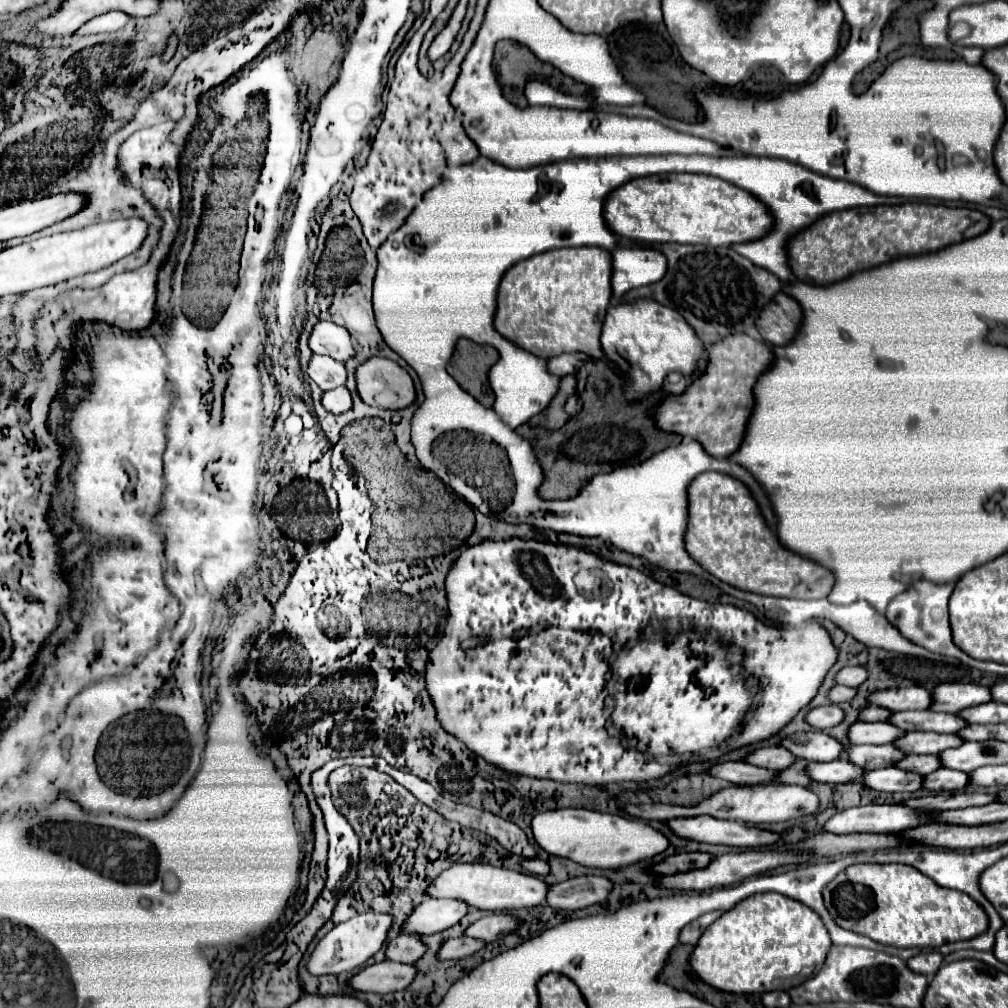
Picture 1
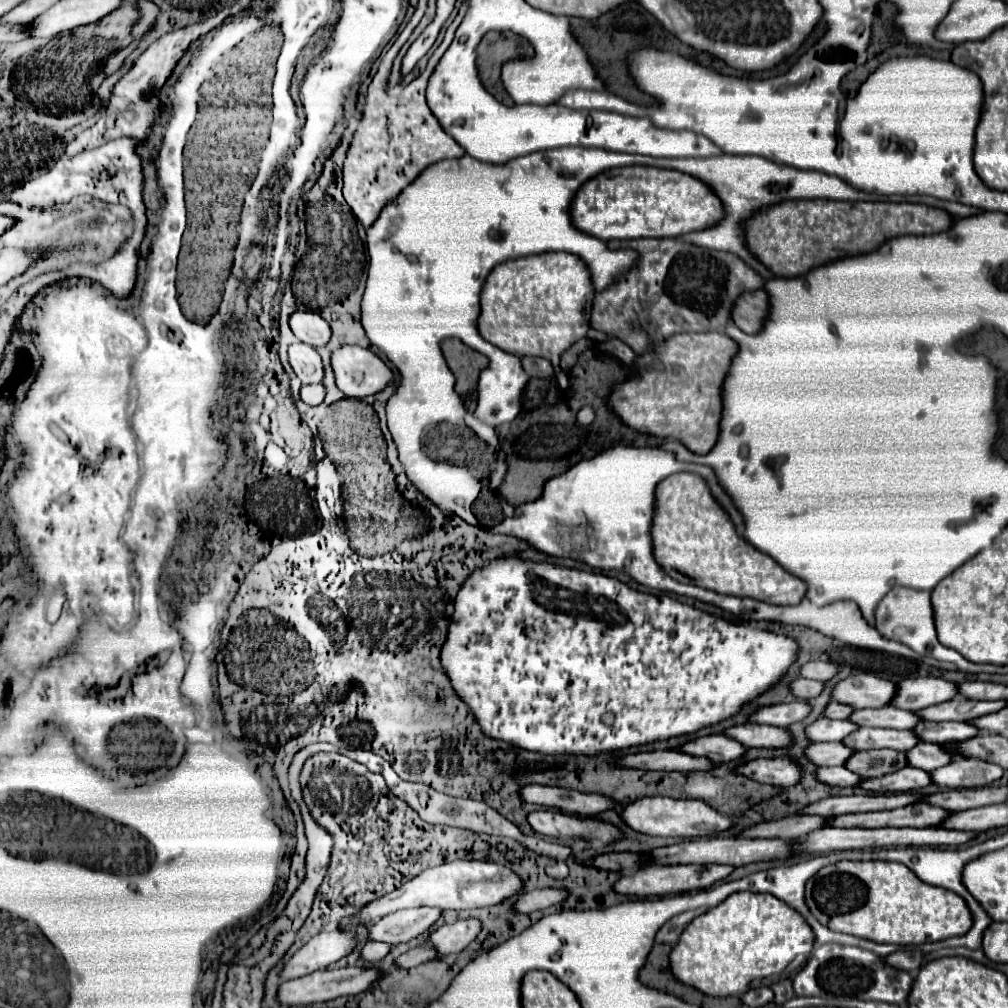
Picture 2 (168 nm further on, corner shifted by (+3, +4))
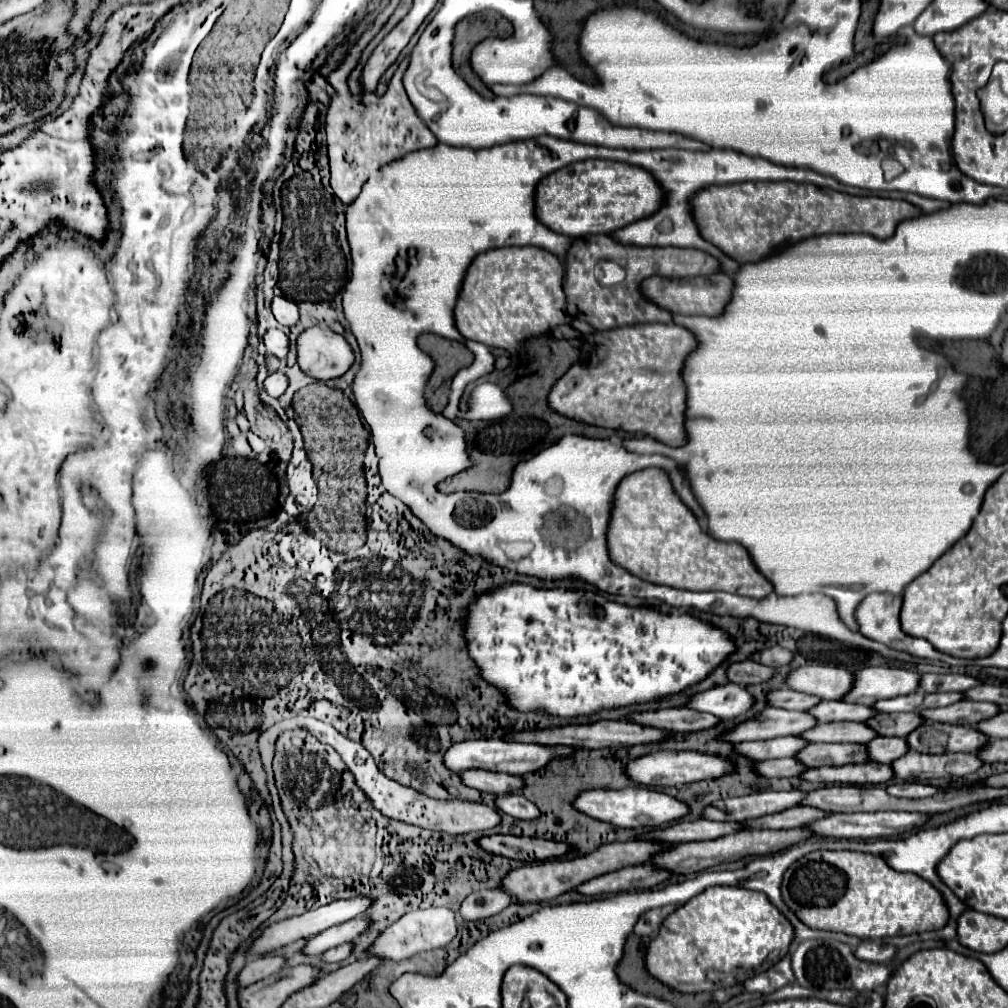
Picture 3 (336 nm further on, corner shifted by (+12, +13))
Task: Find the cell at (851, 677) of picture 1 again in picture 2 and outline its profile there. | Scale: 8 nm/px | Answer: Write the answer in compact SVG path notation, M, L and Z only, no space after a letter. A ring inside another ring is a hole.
M808 662L802 668L804 678L812 678L812 680L820 680L820 682L834 678L836 674L838 674L838 666L832 662Z

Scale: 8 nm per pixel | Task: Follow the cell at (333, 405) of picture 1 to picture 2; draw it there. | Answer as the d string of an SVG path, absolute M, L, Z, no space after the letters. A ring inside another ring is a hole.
M324 384L302 386L300 396L302 396L302 400L304 400L306 404L310 404L310 406L318 406L318 404L322 404L324 398L326 398L326 388L324 388Z

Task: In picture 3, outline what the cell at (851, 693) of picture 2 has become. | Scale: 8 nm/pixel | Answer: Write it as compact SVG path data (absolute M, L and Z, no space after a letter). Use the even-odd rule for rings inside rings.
M805 665L793 669L785 685L819 699L841 699L853 685L853 673L831 665Z

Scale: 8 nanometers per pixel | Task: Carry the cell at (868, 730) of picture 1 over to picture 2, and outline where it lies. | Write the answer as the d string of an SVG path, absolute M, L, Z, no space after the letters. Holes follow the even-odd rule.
M820 718L806 728L806 734L812 742L832 742L832 740L844 740L846 736L850 736L850 732L856 732L858 728L860 726L850 720Z

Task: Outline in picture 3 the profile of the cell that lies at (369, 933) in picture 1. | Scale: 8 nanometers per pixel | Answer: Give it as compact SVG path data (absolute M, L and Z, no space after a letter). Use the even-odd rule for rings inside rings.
M265 955L265 957L257 957L253 961L249 961L235 977L237 985L239 987L247 987L247 985L253 985L257 983L259 979L265 979L273 973L277 973L281 967L283 967L283 957L277 957L277 955Z

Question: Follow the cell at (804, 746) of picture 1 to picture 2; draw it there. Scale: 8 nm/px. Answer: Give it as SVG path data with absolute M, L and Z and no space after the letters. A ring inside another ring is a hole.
M744 724L730 728L726 736L742 742L748 748L790 748L794 744L794 736L790 730L778 726L764 726L764 724Z

